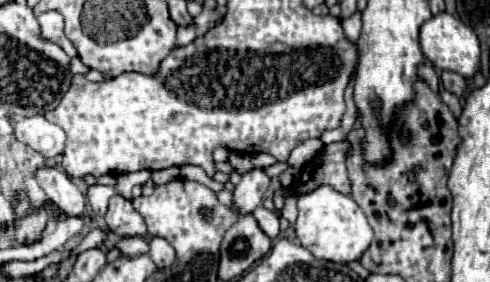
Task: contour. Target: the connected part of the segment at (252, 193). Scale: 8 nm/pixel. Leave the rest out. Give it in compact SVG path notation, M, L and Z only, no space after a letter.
M253 170L253 172L245 174L241 178L241 182L233 190L233 204L231 204L231 208L237 214L253 212L261 204L267 186L269 186L269 176L265 172Z

